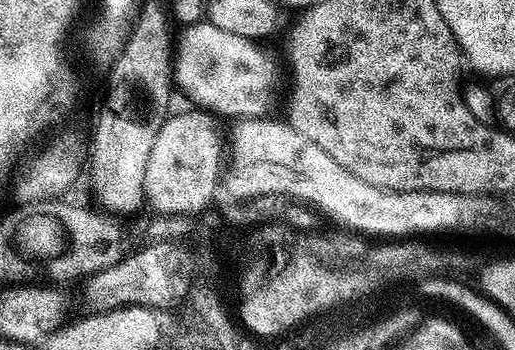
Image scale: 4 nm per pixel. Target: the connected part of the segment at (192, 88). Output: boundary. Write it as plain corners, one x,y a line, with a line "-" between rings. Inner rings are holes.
203,18
197,24
184,25
176,33
173,53
172,79
190,96
192,103
201,109
213,113
218,118
237,116
236,118
265,118
273,108
273,75
277,72
277,60
261,48
258,41
248,40
239,34
219,30
209,19

